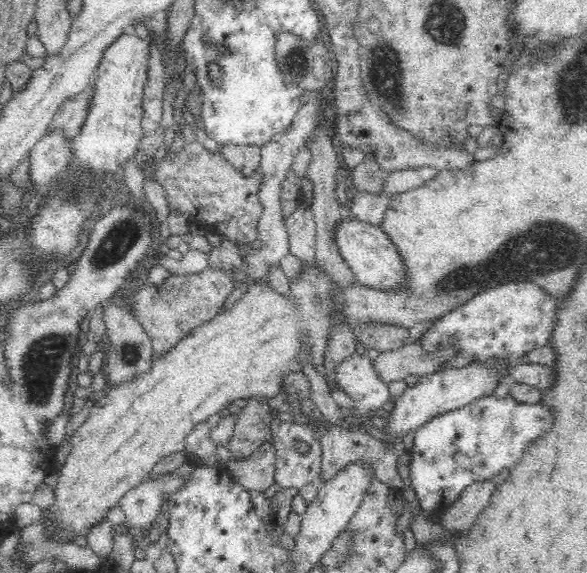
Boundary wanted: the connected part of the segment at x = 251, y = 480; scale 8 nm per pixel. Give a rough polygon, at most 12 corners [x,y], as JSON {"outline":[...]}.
{"outline":[[265,442],[250,458],[223,467],[247,490],[275,481],[276,449]]}

